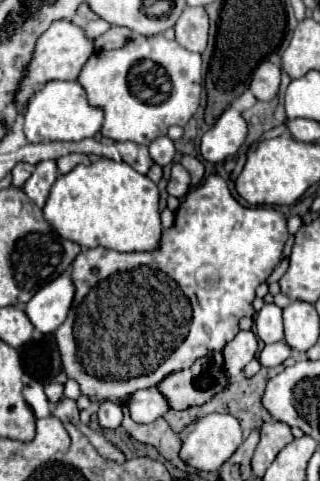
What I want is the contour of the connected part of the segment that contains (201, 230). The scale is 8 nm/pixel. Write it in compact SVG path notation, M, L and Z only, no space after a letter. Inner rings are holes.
M217 174L209 176L205 186L191 190L179 204L179 208L175 210L175 224L169 230L163 230L163 238L157 250L153 252L131 252L131 254L123 254L117 250L109 250L109 248L93 248L93 250L83 250L75 260L73 260L73 270L71 270L71 278L75 284L75 298L71 304L71 310L67 314L67 320L53 332L57 348L61 352L61 366L67 374L67 378L73 378L79 388L81 394L85 394L87 398L91 398L91 402L103 402L109 398L115 398L117 402L125 404L127 400L131 400L133 392L141 390L141 388L151 388L157 386L165 376L169 376L171 372L189 368L195 360L209 356L211 352L221 352L225 348L227 342L231 342L235 338L235 334L239 332L239 320L243 316L253 316L253 298L255 298L255 288L267 280L267 276L273 272L273 268L279 264L281 258L281 250L287 242L289 234L287 234L287 222L283 218L281 212L277 212L275 208L245 208L241 206L229 192L225 180ZM179 290L183 292L183 296L189 300L191 312L185 308L179 308Z

